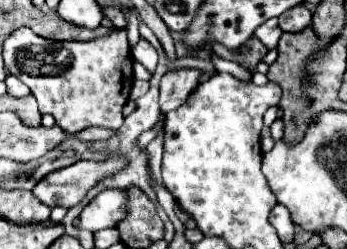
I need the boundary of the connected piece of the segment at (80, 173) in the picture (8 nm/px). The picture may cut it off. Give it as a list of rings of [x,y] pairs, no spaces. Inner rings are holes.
[[[110,158],[106,162],[92,162],[92,160],[80,160],[68,168],[60,168],[44,176],[34,186],[34,196],[42,200],[46,206],[64,206],[72,208],[76,206],[86,192],[102,178],[112,176],[120,168],[124,168],[122,158]]]

